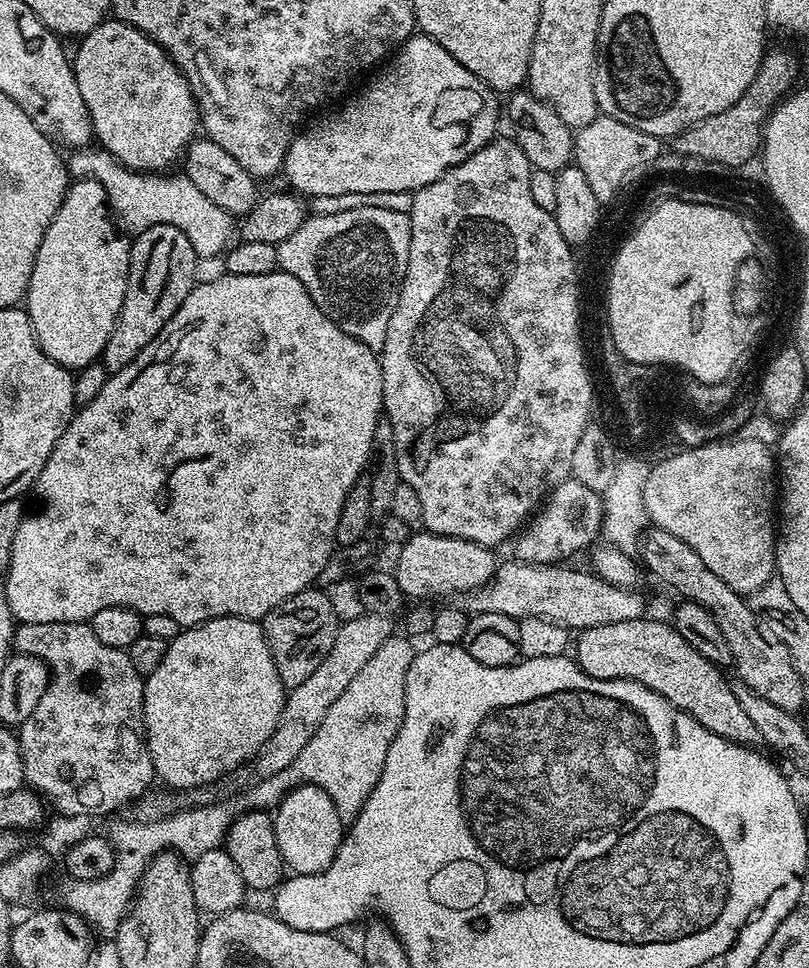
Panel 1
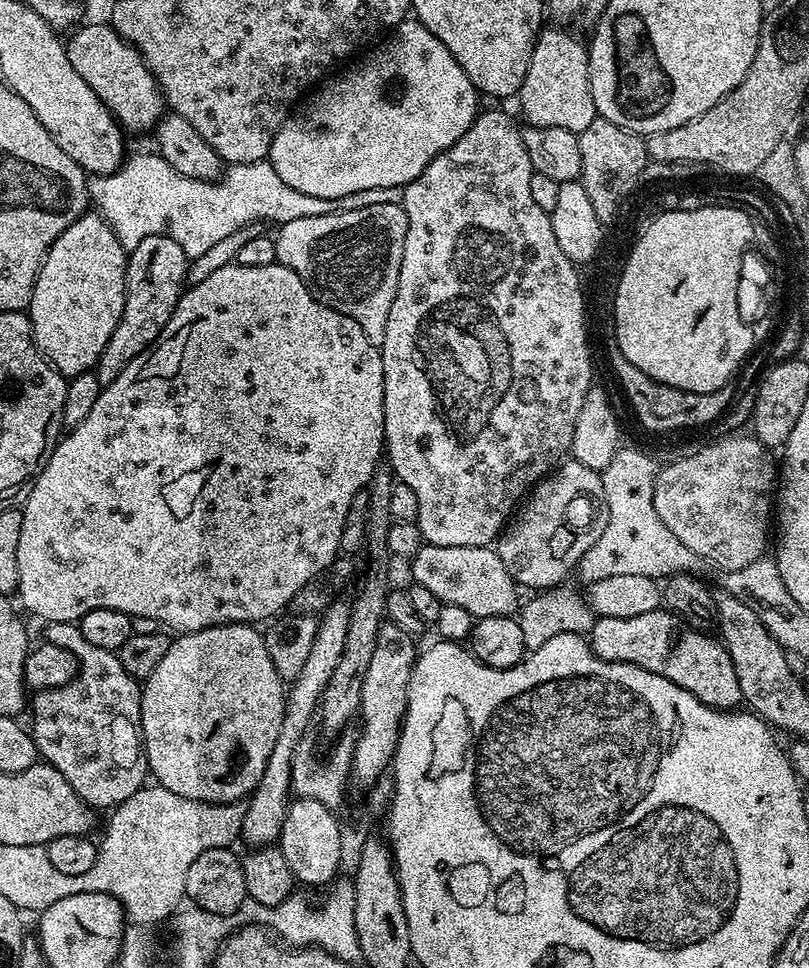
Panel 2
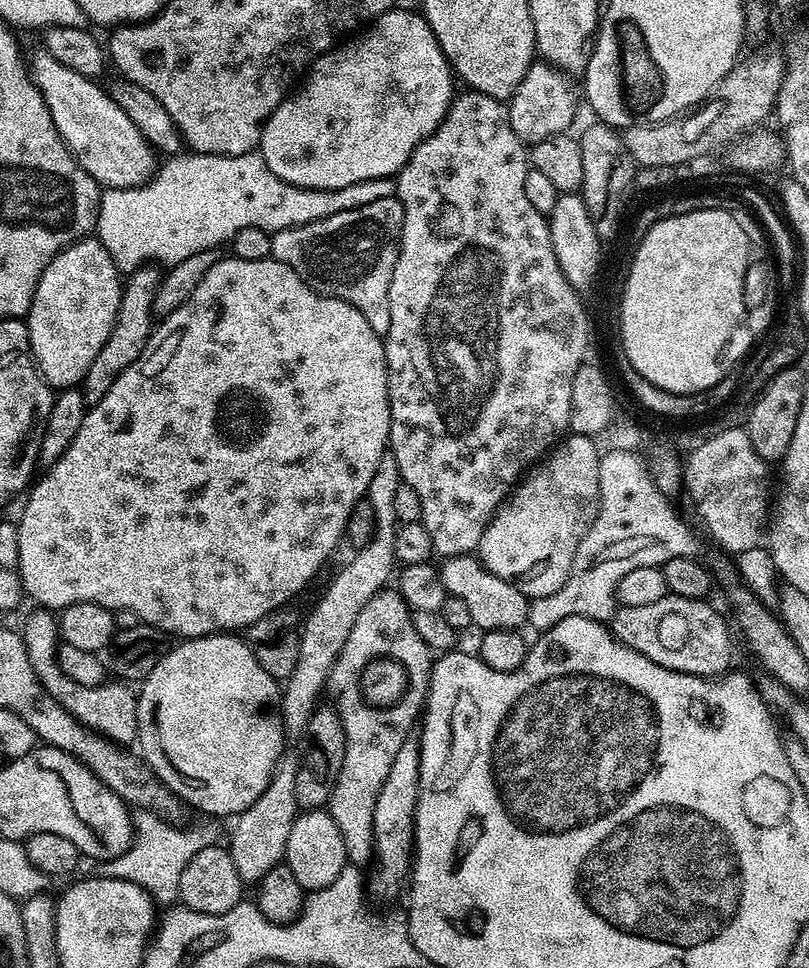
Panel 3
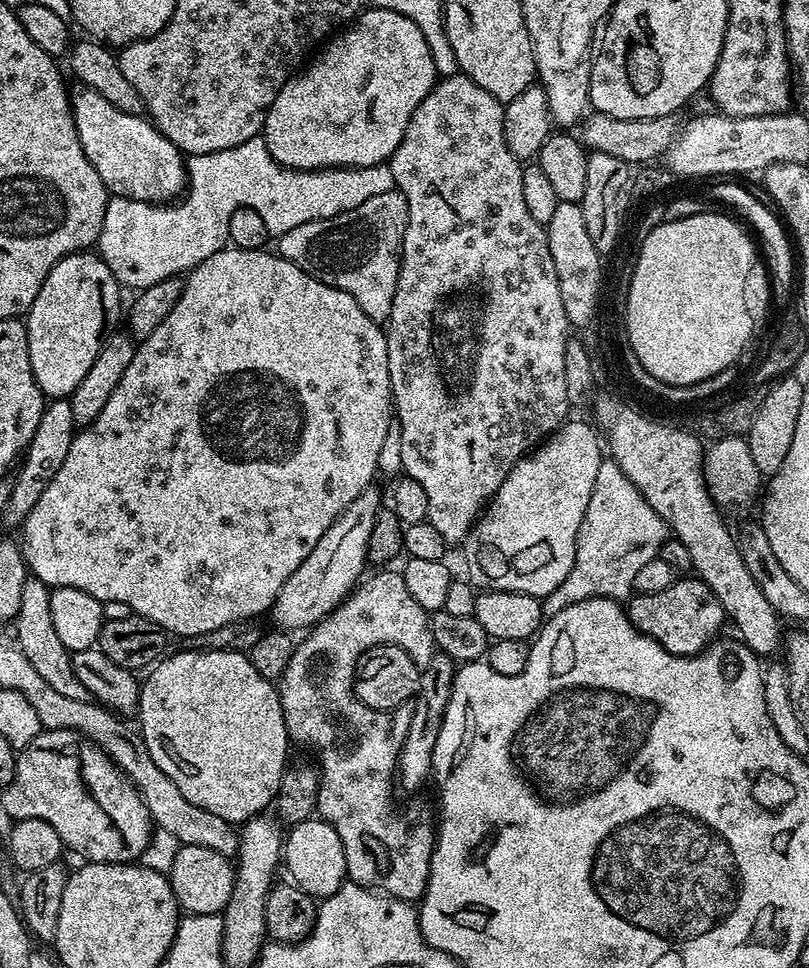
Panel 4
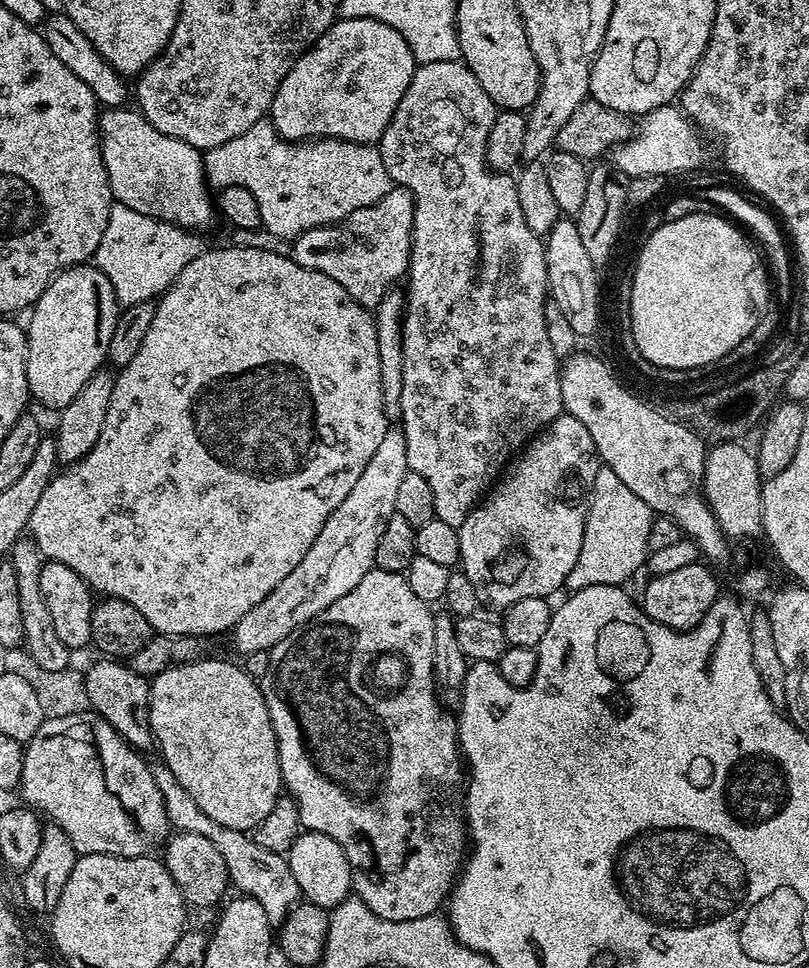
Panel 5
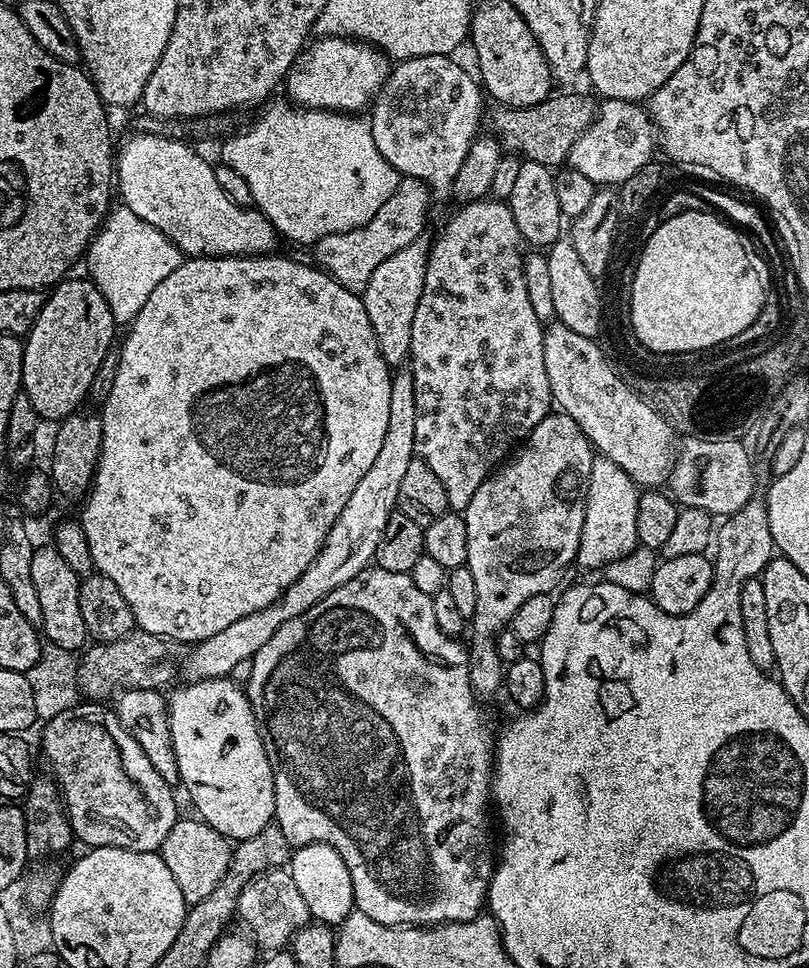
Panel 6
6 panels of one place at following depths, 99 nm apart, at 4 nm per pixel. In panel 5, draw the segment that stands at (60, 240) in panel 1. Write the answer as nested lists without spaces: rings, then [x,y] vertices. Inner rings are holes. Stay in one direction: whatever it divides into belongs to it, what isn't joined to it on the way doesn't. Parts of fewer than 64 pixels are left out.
[[[91,263],[76,264],[59,272],[46,286],[46,290],[38,298],[38,302],[30,309],[26,335],[28,337],[28,357],[26,358],[26,378],[31,399],[36,400],[44,408],[59,410],[74,402],[78,390],[90,382],[95,372],[105,367],[110,346],[110,334],[114,334],[114,322],[118,315],[118,301],[114,294],[114,286],[110,286],[110,278],[102,274],[102,270]]]

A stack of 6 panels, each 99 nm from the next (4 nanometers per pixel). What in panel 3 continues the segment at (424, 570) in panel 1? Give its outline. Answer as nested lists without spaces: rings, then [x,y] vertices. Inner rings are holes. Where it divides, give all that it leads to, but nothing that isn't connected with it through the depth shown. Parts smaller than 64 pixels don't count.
[[[475,555],[450,556],[439,565],[440,577],[446,586],[449,596],[462,598],[470,609],[473,625],[480,630],[520,630],[528,624],[529,597],[525,596],[510,582],[498,578],[484,568]]]

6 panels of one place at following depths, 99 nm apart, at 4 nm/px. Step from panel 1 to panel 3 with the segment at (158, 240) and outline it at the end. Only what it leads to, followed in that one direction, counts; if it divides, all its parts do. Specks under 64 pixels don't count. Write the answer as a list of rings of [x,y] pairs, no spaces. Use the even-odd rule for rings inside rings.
[[[145,266],[131,273],[123,281],[114,330],[110,330],[110,338],[106,338],[102,350],[98,350],[94,362],[90,362],[90,370],[86,370],[84,375],[82,391],[89,405],[97,404],[99,400],[106,398],[106,390],[110,390],[110,386],[114,386],[116,379],[144,352],[154,327],[152,307],[161,275],[159,267]]]

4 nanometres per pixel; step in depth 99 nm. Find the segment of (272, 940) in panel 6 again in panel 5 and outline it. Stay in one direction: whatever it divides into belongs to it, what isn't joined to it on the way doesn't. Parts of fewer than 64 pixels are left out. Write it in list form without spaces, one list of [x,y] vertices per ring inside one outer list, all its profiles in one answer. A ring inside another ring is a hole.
[[[153,763],[151,769],[154,782],[158,782],[158,790],[162,790],[162,802],[166,806],[169,825],[176,832],[193,832],[202,834],[202,838],[210,838],[210,842],[214,842],[214,850],[218,850],[218,854],[222,854],[222,862],[226,862],[231,887],[236,888],[237,893],[258,901],[273,926],[283,924],[293,906],[302,900],[300,887],[298,882],[294,882],[294,874],[290,874],[287,859],[279,852],[266,850],[266,846],[259,844],[249,833],[230,830],[230,826],[222,826],[222,822],[214,822],[214,818],[202,814],[198,802],[194,802],[190,794],[182,790],[178,778],[174,778],[164,763]]]

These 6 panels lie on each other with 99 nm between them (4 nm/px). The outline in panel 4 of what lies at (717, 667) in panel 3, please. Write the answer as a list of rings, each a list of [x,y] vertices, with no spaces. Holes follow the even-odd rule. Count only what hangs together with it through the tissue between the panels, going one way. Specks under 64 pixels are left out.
[[[677,578],[658,594],[636,594],[627,601],[626,611],[630,622],[639,632],[654,638],[670,654],[697,656],[721,635],[720,627],[726,624],[722,602],[699,578]]]

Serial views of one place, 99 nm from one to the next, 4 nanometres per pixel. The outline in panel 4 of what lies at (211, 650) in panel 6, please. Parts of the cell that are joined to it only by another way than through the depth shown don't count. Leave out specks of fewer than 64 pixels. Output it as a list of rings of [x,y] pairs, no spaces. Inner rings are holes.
[[[376,486],[362,490],[362,494],[358,494],[358,498],[350,502],[350,506],[346,506],[346,510],[330,526],[330,530],[326,530],[326,534],[318,538],[318,546],[310,550],[306,562],[302,562],[302,566],[298,566],[298,570],[290,574],[290,578],[277,594],[270,609],[270,617],[272,616],[273,622],[276,623],[273,625],[277,629],[311,629],[348,599],[358,581],[365,575],[370,530],[374,530],[374,518],[378,518],[381,511],[380,492]]]

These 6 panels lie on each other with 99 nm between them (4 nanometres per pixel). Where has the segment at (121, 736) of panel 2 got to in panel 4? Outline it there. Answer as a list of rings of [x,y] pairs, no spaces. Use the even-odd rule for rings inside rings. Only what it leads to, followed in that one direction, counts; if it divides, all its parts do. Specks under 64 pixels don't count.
[[[30,576],[23,586],[22,604],[19,606],[19,614],[14,621],[16,627],[15,643],[20,652],[30,662],[39,675],[58,694],[65,695],[66,698],[78,698],[79,700],[89,699],[88,691],[74,674],[71,653],[59,641],[58,634],[55,633],[54,622],[51,621],[49,594],[51,589],[48,585],[36,577]]]

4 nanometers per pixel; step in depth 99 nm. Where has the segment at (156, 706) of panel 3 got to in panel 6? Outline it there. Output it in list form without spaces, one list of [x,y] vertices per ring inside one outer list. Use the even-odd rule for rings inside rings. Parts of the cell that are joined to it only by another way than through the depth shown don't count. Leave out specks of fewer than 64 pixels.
[[[231,678],[193,680],[175,688],[171,689],[172,696],[170,692],[167,697],[170,738],[174,742],[174,758],[178,758],[180,784],[196,807],[195,815],[229,842],[259,834],[266,825],[273,823],[276,815],[274,774],[247,691]]]

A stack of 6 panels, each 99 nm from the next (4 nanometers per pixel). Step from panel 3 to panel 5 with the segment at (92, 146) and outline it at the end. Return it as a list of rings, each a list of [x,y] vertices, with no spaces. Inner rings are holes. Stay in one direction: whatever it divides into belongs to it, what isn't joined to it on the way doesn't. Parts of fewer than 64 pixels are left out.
[[[131,107],[110,108],[100,114],[100,149],[106,166],[106,174],[110,182],[110,190],[115,203],[124,204],[130,210],[138,210],[138,214],[173,224],[175,228],[191,230],[204,228],[214,216],[214,200],[208,191],[204,175],[204,157],[201,149],[190,146],[178,138],[170,138],[162,134],[162,130],[154,130],[150,122],[141,116],[139,111]]]

